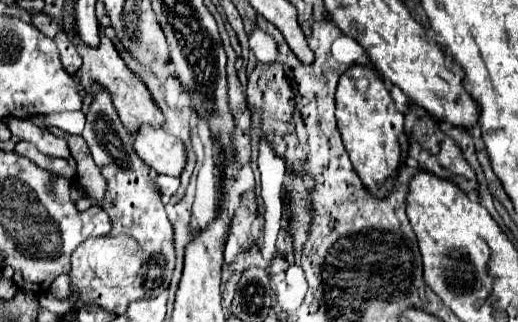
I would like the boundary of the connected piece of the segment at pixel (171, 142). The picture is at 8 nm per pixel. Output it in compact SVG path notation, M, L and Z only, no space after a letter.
M143 125L135 135L135 151L155 173L161 175L179 177L187 163L183 141L161 127L155 129L151 125Z

